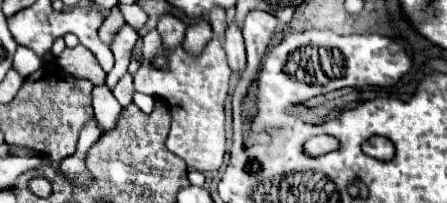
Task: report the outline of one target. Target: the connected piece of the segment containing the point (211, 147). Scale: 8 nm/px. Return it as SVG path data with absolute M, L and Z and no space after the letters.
M155 30L143 38L143 48L145 62L133 76L135 90L155 98L163 98L163 102L171 108L173 124L165 142L167 148L173 154L181 156L185 164L193 170L219 170L225 156L225 98L229 92L231 78L221 40L213 38L203 50L203 54L197 58L189 56L183 46L175 48L169 54L169 66L165 72L149 64L155 54L161 54L161 40Z

